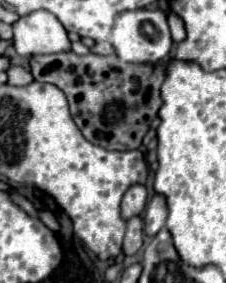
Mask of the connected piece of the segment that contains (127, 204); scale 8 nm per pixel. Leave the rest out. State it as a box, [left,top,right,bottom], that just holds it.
[121,184,147,220]

